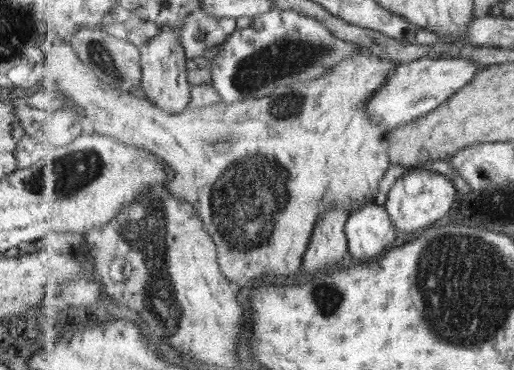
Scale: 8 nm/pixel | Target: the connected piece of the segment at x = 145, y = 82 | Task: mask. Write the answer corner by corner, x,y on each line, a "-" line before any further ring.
165,25
161,27
161,32
141,48
141,66
143,76
141,79
141,88
145,93
148,102
156,104
164,111
170,113
182,113
187,109
190,103
190,82
188,79
188,59
184,47
181,46
181,39
173,27

